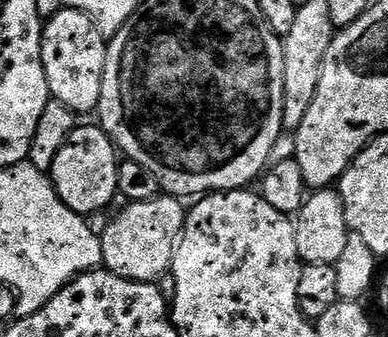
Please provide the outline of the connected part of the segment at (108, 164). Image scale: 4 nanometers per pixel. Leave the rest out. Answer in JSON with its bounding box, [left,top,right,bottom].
[49,125,120,217]

